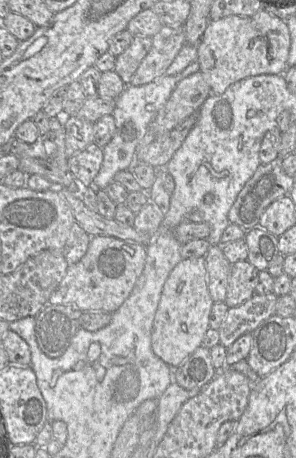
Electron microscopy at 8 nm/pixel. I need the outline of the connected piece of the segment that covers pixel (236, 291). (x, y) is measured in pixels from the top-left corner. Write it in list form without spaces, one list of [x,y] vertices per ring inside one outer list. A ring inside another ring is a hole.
[[[248,260],[232,265],[224,302],[228,308],[237,307],[255,295],[258,274],[259,270]]]

